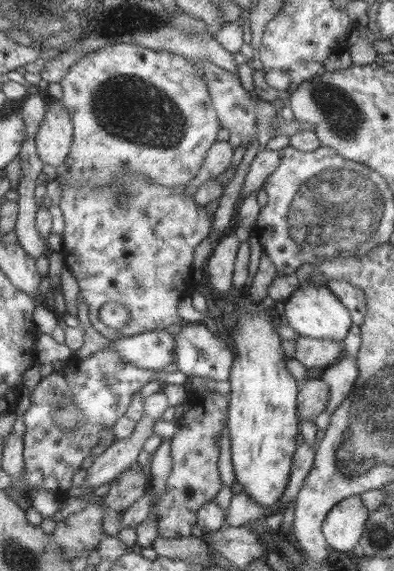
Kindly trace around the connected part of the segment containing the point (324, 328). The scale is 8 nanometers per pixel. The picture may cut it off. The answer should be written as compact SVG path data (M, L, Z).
M304 280L284 303L284 321L300 336L315 339L344 340L351 324L348 310L330 293L326 286Z

